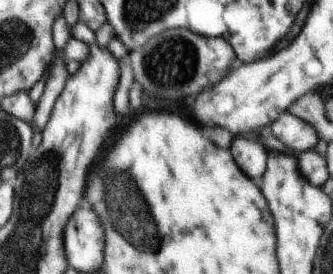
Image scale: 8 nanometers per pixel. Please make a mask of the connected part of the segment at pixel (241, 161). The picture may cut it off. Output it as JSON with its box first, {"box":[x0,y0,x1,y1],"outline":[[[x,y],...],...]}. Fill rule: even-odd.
{"box":[229,136,268,181],"outline":[[[238,136],[232,140],[229,152],[233,155],[237,166],[252,181],[259,180],[266,171],[268,150],[258,140],[249,136]]]}

